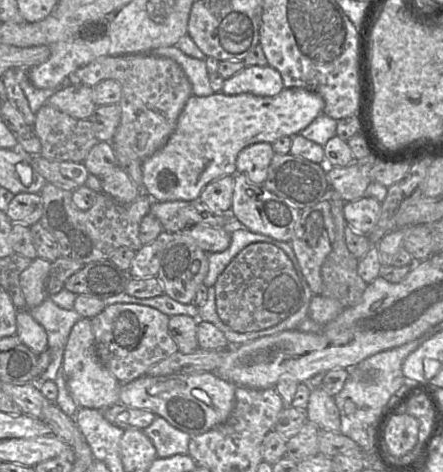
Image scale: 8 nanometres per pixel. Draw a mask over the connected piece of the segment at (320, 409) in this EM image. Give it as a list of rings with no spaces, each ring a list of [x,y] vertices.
[[[312,389],[306,407],[308,422],[316,425],[319,430],[340,431],[340,412],[334,397],[324,389]]]

